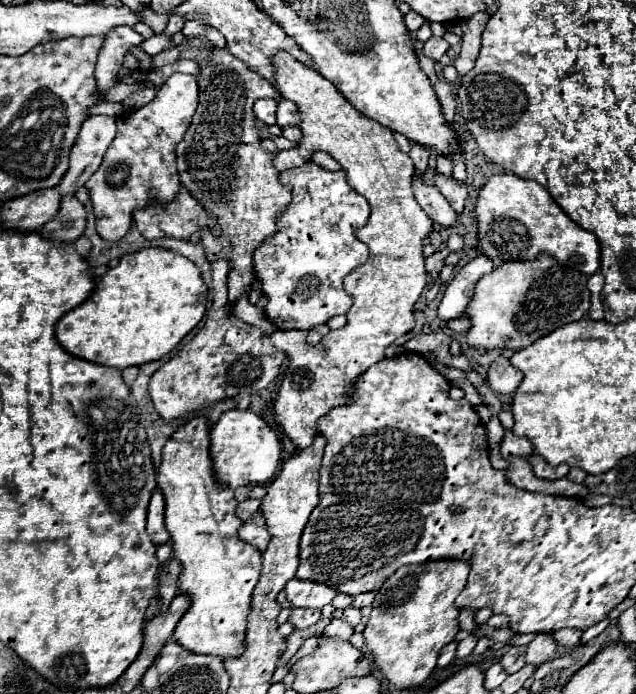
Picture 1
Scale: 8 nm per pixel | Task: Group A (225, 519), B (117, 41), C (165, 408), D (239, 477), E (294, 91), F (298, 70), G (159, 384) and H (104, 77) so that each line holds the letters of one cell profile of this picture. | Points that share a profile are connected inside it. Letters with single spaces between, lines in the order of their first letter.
A
B H
C G
D
E F

